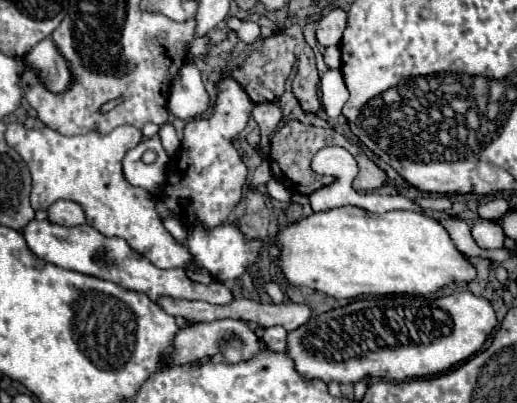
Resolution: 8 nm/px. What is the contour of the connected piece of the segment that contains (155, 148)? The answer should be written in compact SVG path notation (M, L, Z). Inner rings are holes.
M151 137L141 141L131 151L127 151L127 155L123 157L123 175L131 185L141 187L153 195L159 195L167 181L167 175L165 175L167 163L169 163L169 157L163 151L159 137ZM145 151L153 151L157 155L153 163L143 163Z

